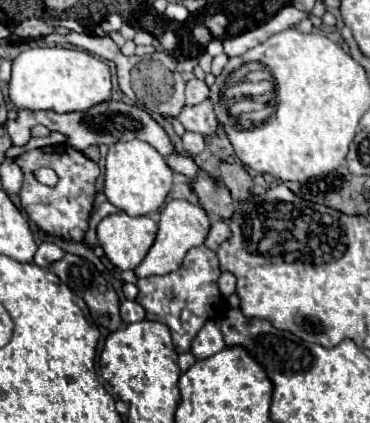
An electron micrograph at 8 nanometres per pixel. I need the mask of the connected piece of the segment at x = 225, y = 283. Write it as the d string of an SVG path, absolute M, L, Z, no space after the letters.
M222 273L220 279L218 279L218 287L220 287L220 293L224 299L228 299L234 289L236 289L236 277L232 273Z

